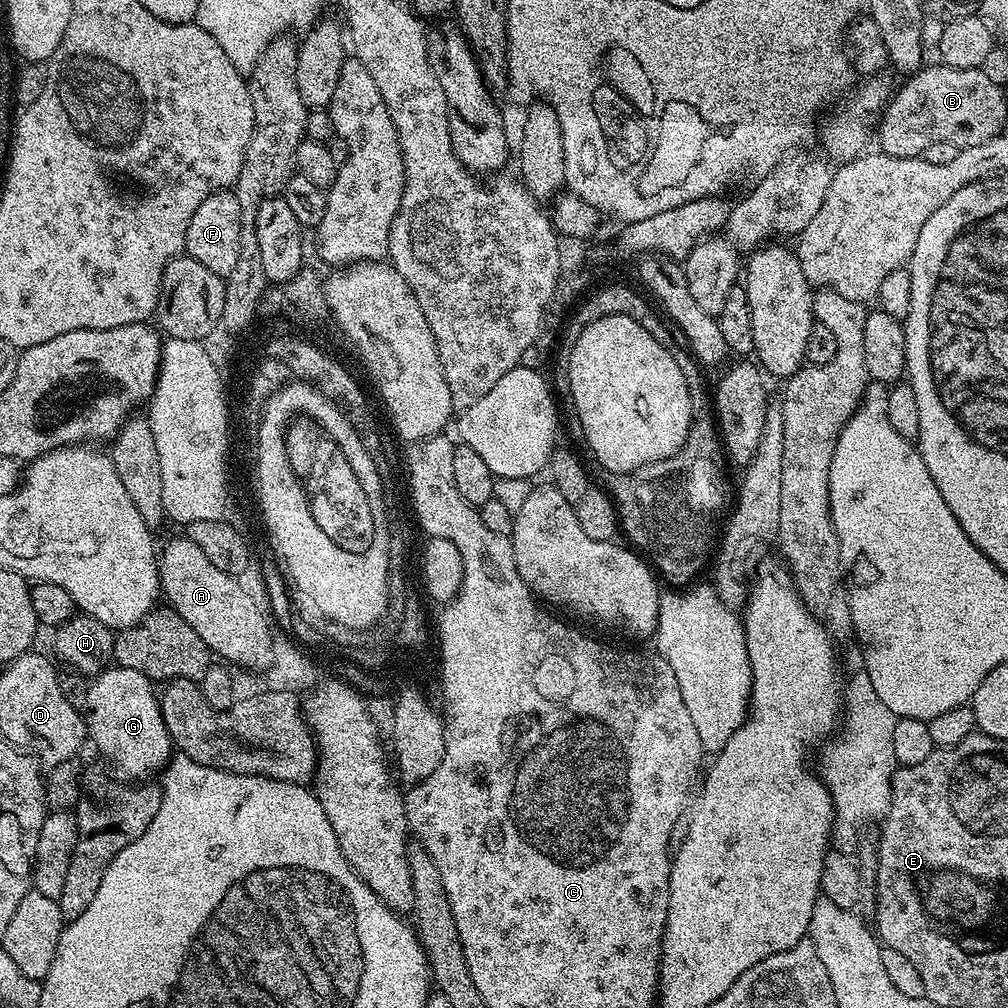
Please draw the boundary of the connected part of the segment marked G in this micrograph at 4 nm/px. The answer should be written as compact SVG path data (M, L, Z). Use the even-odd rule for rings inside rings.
M109 666L88 685L86 732L96 748L128 782L144 782L161 771L174 756L174 745L162 722L160 697L144 673Z

